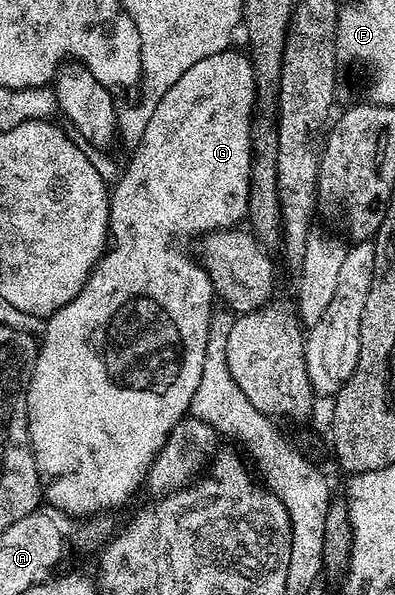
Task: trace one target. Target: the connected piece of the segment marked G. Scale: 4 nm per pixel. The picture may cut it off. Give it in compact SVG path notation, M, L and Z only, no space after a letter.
M228 47L221 50L217 55L209 55L205 59L201 59L201 63L193 63L193 67L189 67L189 71L185 71L185 75L181 75L181 79L177 79L177 83L173 83L173 87L169 87L169 91L165 91L165 95L160 99L157 107L153 111L153 119L149 119L149 123L145 127L145 135L141 135L141 143L136 149L130 150L129 156L131 156L131 158L128 159L127 166L124 167L123 174L119 177L119 182L113 185L113 188L110 190L111 208L107 210L109 244L106 253L104 253L103 258L95 264L95 268L87 274L87 284L83 286L83 290L80 291L72 301L67 303L65 307L58 309L57 312L46 318L45 325L47 325L47 330L43 333L43 341L41 337L41 344L38 346L35 355L35 366L31 372L31 382L27 384L27 430L29 431L29 439L31 440L31 450L35 456L37 471L39 472L39 486L43 488L43 497L45 498L46 504L48 501L53 508L59 509L55 511L58 511L60 514L70 515L76 519L87 519L92 515L103 515L111 511L107 509L121 508L142 485L144 488L151 471L151 464L155 462L155 457L163 449L163 445L167 441L167 436L177 427L179 421L182 421L184 417L188 416L190 401L193 399L194 392L197 391L197 385L201 382L202 367L205 365L206 341L209 339L210 321L213 306L215 305L213 303L217 301L217 294L203 266L199 264L194 256L186 257L186 255L179 250L179 245L175 242L175 237L192 237L192 239L198 239L202 237L204 233L214 233L217 229L229 229L238 226L240 222L246 218L247 204L249 203L249 183L251 182L251 158L253 156L251 147L253 138L253 116L251 117L251 112L253 114L256 112L257 98L255 96L255 72L251 66L251 58L246 52L243 53L238 53L235 47Z

